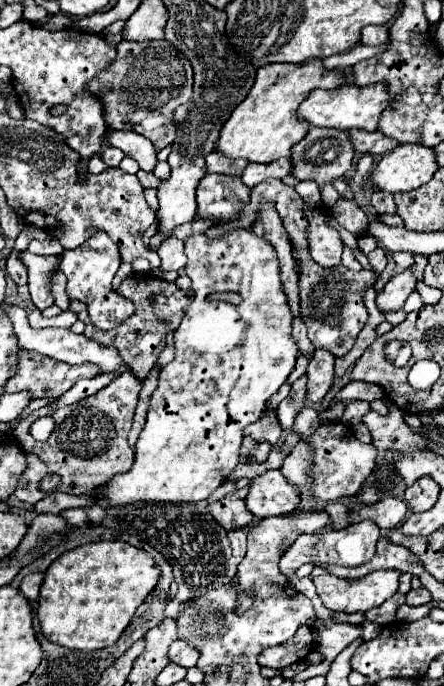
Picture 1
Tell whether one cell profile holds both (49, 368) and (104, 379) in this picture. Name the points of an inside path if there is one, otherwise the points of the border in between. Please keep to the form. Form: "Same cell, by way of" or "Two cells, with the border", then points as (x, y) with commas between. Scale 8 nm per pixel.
Two cells, with the border (58, 398), (61, 397), (61, 395), (66, 394), (67, 391), (70, 391), (81, 379), (95, 378), (97, 377), (97, 375), (100, 375), (100, 372)

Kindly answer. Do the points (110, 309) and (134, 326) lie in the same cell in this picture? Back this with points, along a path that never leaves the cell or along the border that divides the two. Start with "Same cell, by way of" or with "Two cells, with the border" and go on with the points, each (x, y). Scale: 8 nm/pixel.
Two cells, with the border (107, 331), (127, 321), (135, 312), (134, 303), (117, 291)

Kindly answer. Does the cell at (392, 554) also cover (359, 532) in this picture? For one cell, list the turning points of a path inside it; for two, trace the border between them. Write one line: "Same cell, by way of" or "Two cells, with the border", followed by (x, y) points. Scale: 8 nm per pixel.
Two cells, with the border (331, 565), (353, 568), (371, 561), (375, 556), (377, 543), (382, 537)

